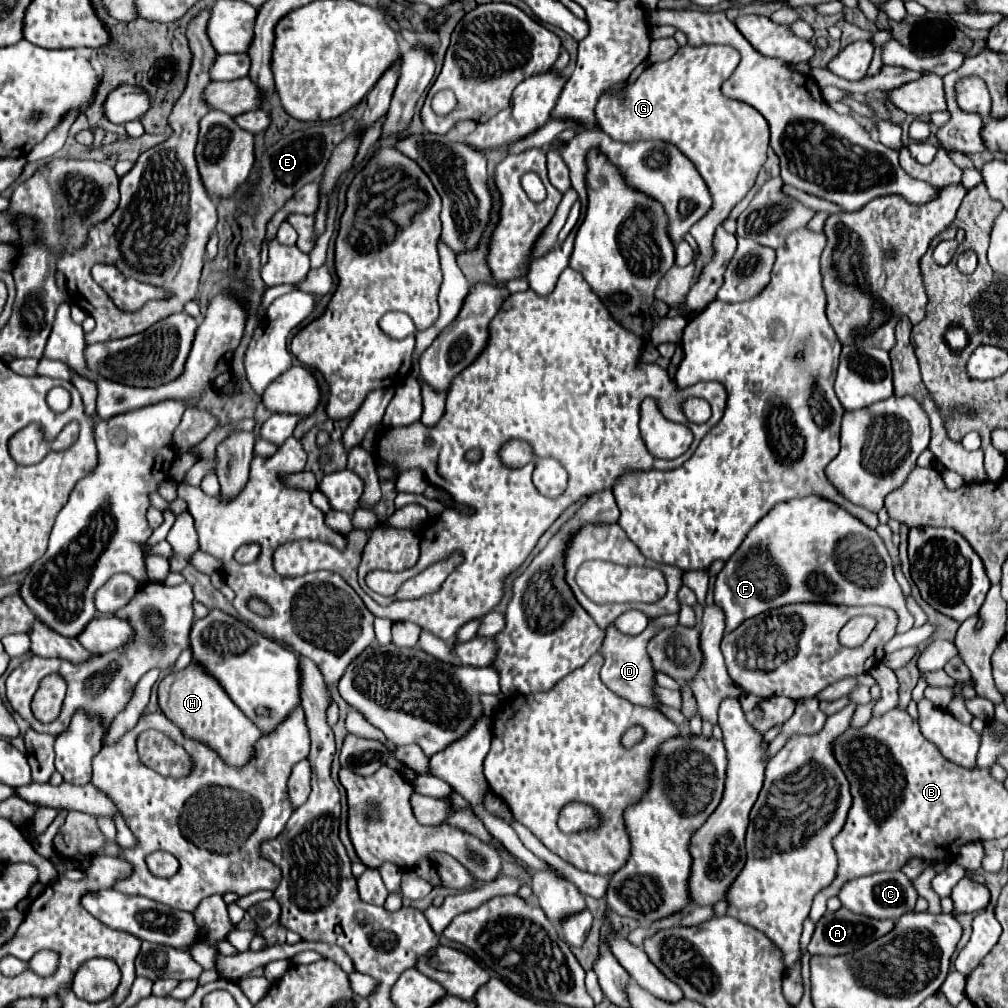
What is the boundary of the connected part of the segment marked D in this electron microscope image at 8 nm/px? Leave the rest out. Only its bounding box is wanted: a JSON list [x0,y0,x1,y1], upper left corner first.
[599,614,678,710]

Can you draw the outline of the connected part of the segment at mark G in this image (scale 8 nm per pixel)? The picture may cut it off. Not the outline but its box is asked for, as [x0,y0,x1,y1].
[597,46,769,258]

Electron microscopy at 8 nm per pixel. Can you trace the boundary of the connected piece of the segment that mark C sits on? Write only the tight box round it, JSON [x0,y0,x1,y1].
[839,872,917,920]

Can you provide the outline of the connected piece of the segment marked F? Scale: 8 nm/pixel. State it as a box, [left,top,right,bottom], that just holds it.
[715,496,913,634]

